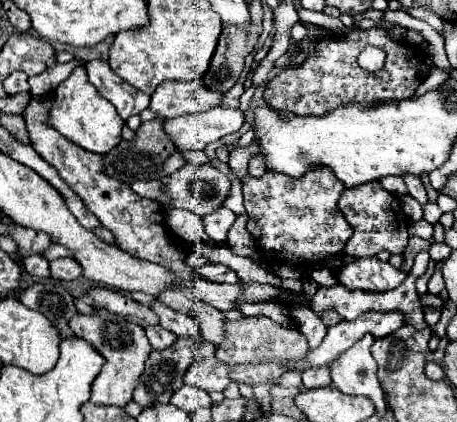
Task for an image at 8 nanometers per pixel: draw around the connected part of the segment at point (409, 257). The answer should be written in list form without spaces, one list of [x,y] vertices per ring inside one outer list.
[[[411,236],[411,238],[409,238],[409,244],[407,244],[405,252],[403,252],[403,256],[405,256],[405,268],[403,268],[403,270],[409,272],[409,270],[413,268],[415,256],[417,256],[421,250],[429,250],[429,246],[431,246],[429,240],[423,240],[423,238],[419,238],[419,236]]]

